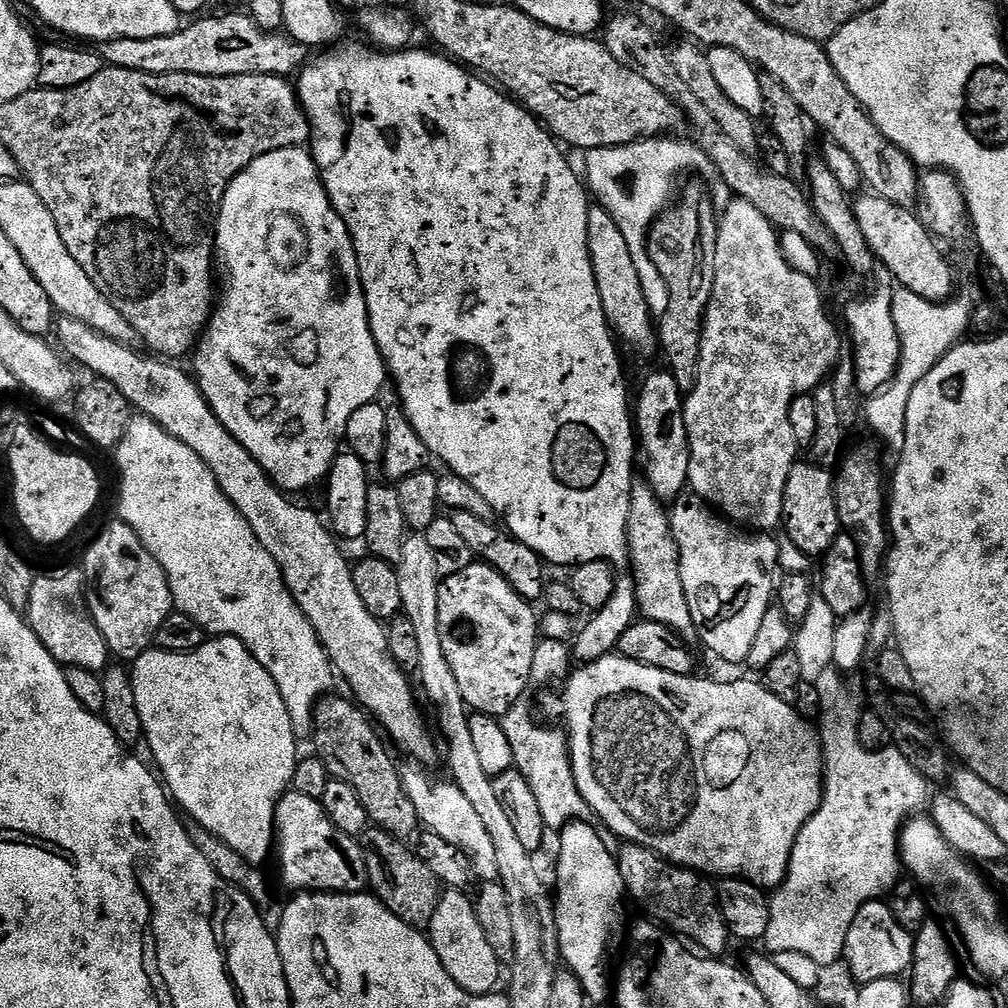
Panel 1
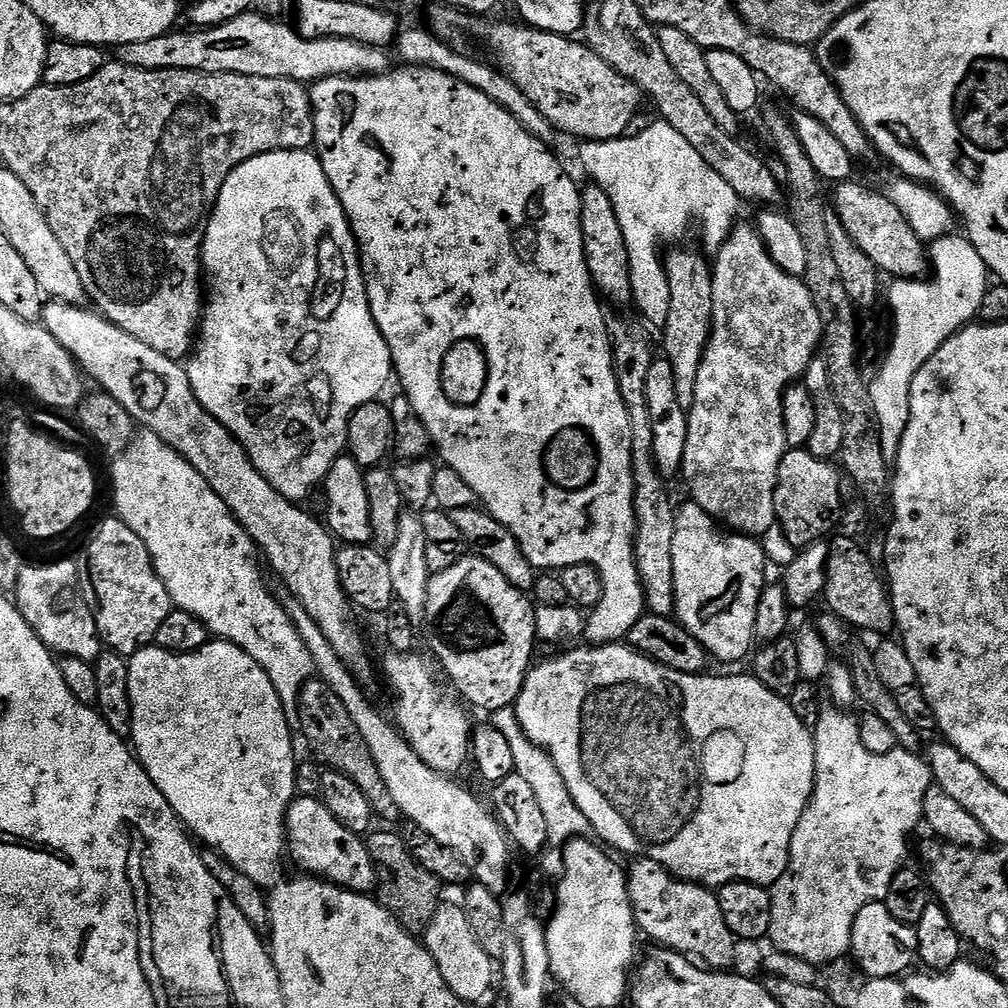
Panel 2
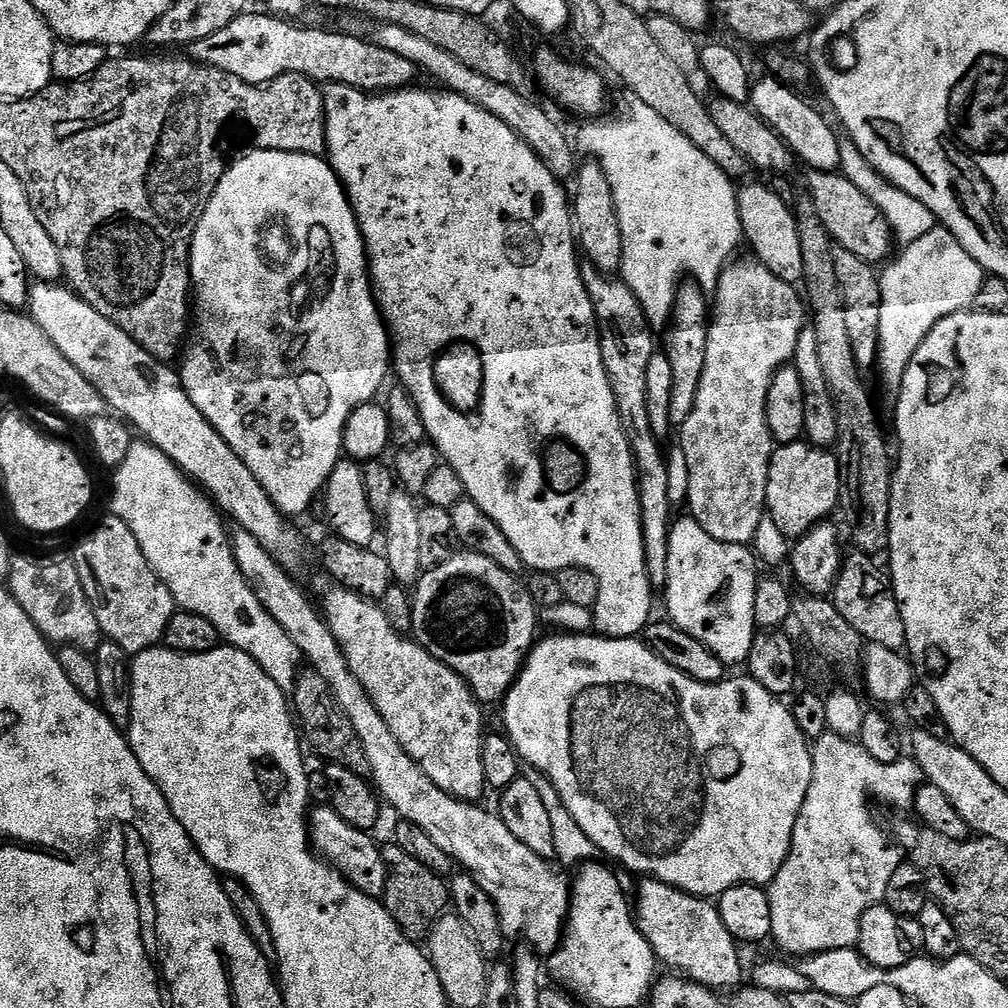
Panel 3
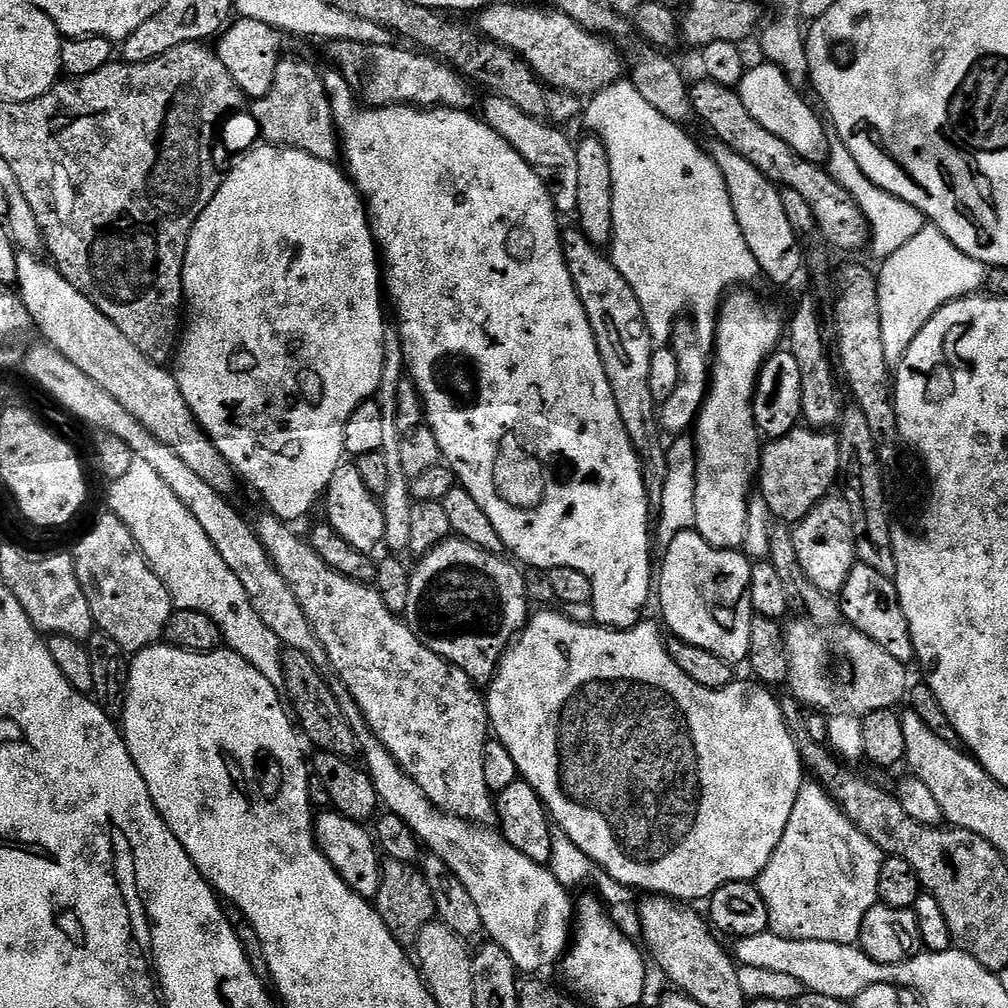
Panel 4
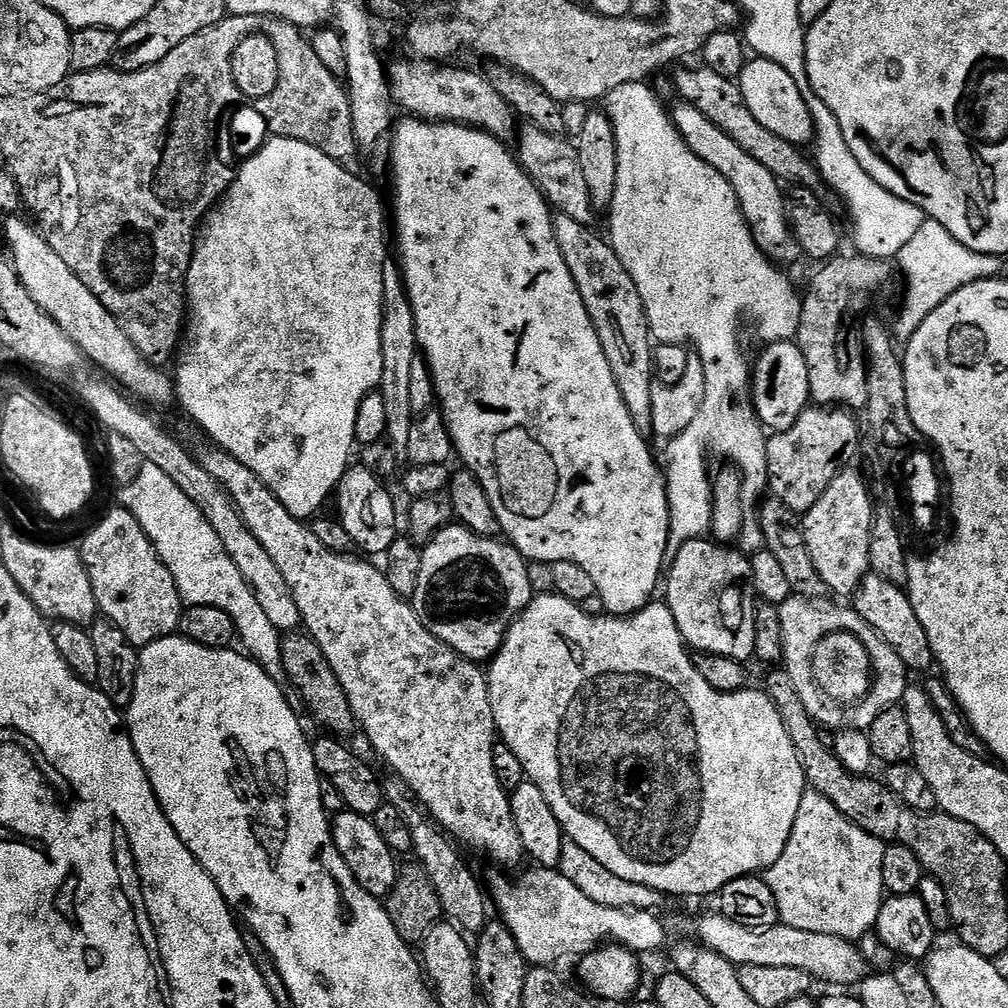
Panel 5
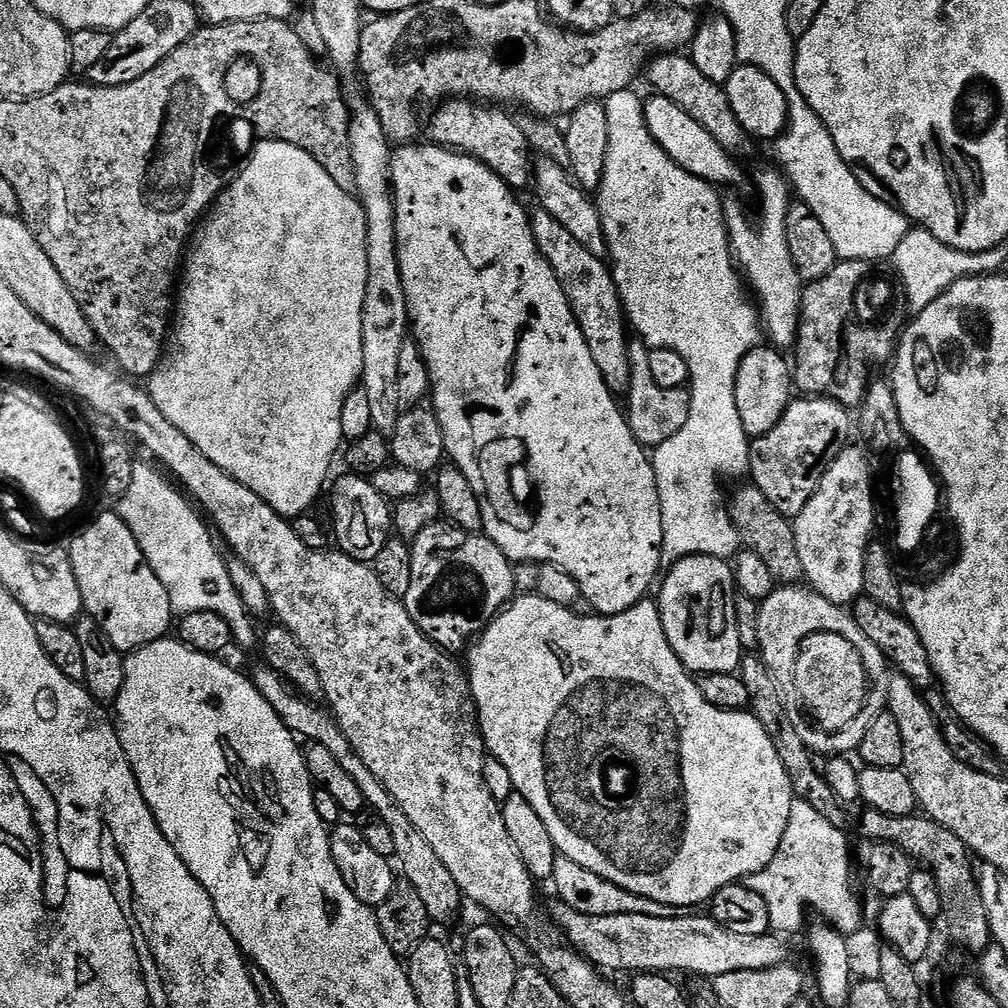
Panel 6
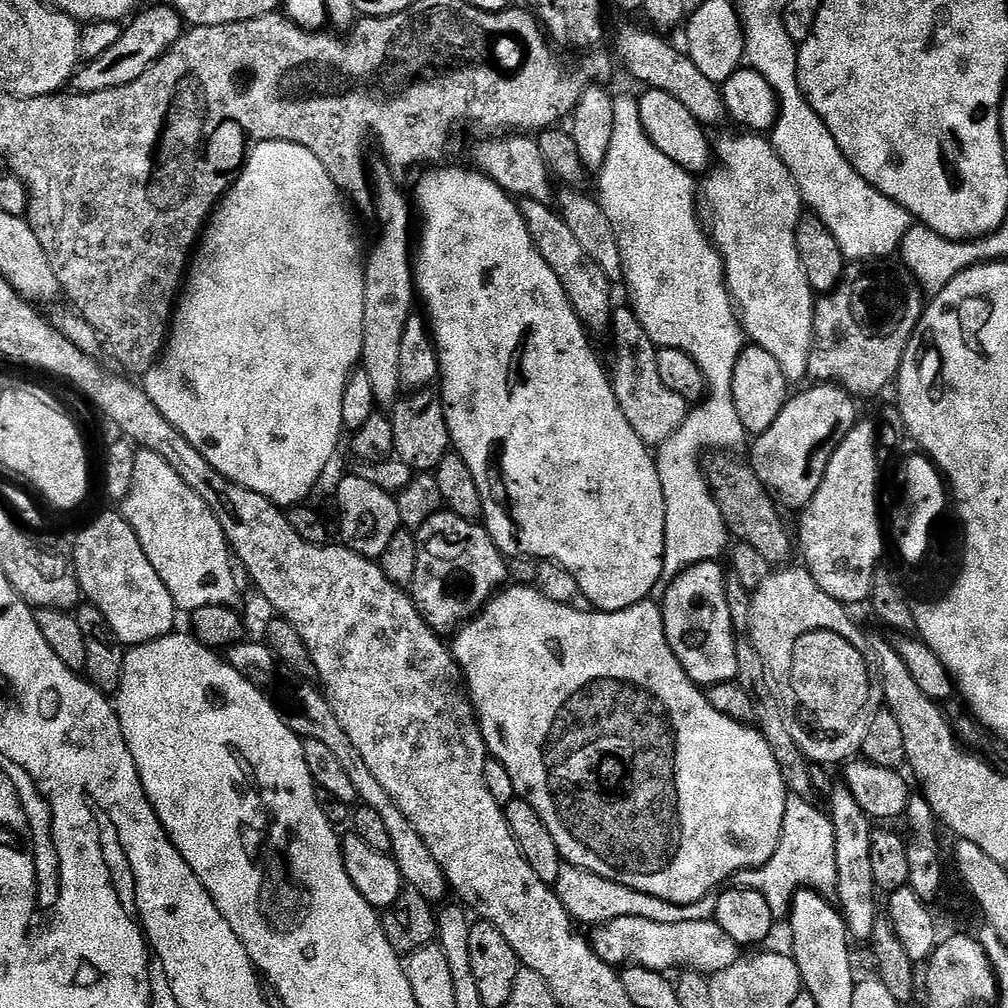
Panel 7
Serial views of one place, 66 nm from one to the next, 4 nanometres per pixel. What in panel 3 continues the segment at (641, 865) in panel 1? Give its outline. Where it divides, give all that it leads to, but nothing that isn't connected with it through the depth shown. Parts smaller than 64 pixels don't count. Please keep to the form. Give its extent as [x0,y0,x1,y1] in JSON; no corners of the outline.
[634,878,742,990]

